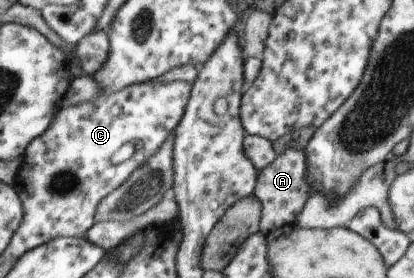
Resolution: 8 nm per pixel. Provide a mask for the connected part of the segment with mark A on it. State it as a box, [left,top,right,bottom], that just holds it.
[253,148,313,235]

